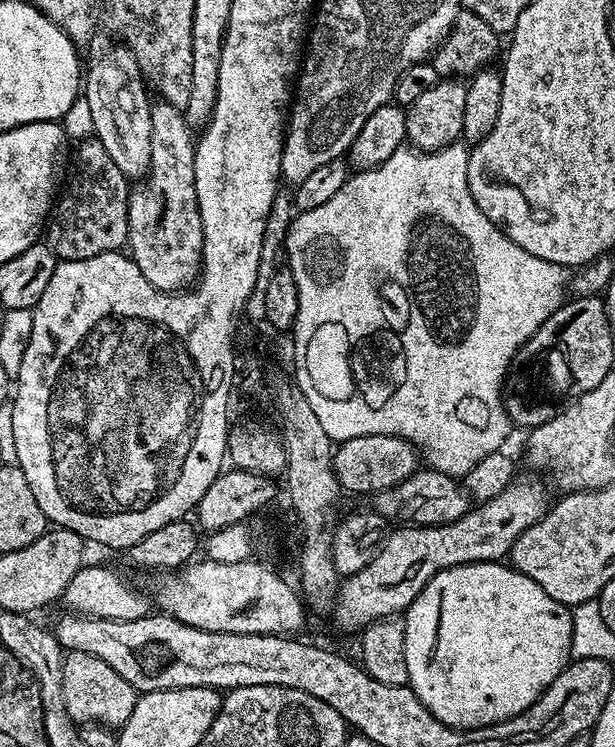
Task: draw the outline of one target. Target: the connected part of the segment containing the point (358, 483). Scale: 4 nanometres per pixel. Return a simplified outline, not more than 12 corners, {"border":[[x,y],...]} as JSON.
{"border":[[399,436],[341,440],[332,474],[348,492],[376,492],[417,471]]}

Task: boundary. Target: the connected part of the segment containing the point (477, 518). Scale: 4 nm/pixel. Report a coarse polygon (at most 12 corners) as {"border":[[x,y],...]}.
{"border":[[519,482],[449,524],[400,526],[339,585],[334,623],[401,615],[438,574],[498,562],[538,519]]}

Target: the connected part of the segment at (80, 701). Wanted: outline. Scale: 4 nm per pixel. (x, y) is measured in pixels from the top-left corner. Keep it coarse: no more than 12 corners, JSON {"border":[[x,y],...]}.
{"border":[[64,656],[62,694],[77,725],[127,722],[138,697],[118,670]]}

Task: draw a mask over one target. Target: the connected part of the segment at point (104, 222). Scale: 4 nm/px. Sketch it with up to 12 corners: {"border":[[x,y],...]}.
{"border":[[100,140],[46,221],[57,261],[120,252],[128,177]]}

